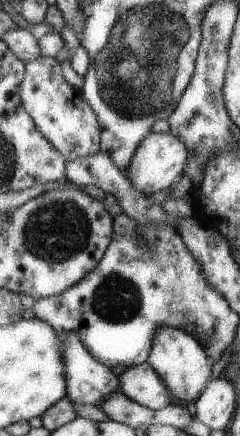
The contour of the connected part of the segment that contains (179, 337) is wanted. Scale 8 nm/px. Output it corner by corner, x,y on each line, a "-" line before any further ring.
165,325
155,328
146,363
162,380
173,399
171,404
177,407
186,407
188,402
194,401
199,396
207,386
211,371
211,361
197,344
197,340
181,329

